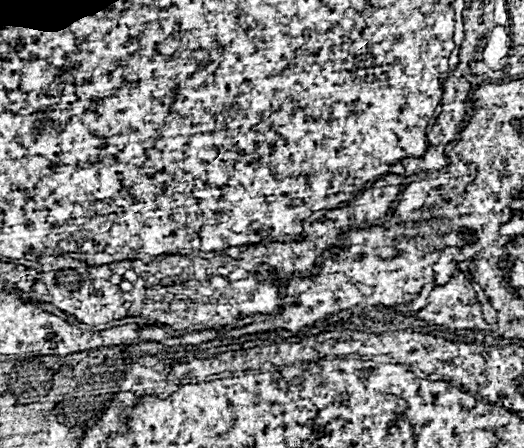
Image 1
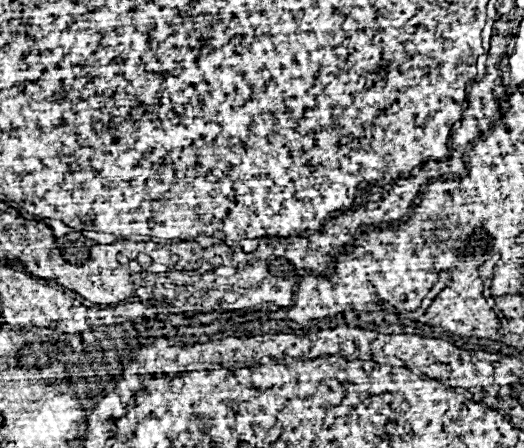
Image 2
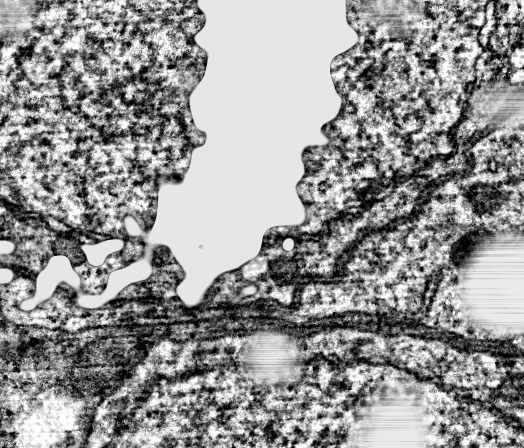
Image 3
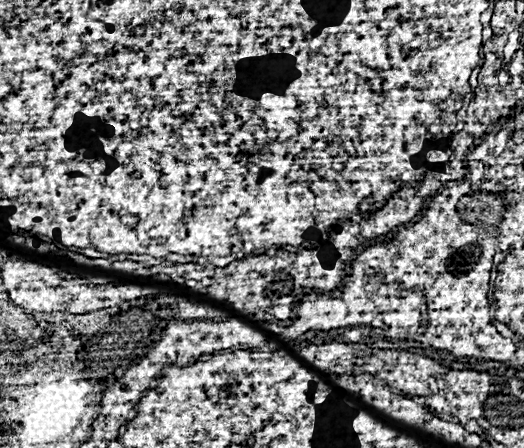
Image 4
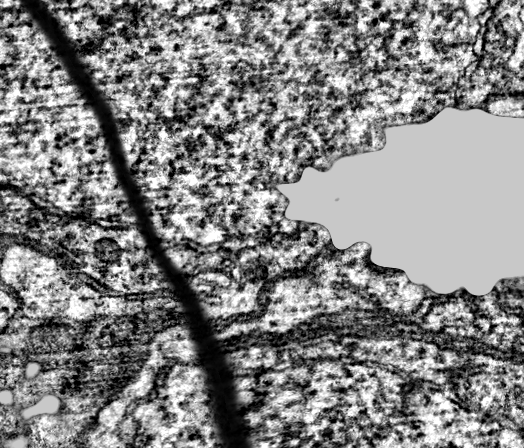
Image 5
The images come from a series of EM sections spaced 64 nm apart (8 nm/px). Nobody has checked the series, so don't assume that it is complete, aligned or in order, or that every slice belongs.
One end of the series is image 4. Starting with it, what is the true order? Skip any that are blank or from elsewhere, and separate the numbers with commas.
4, 3, 2, 1, 5

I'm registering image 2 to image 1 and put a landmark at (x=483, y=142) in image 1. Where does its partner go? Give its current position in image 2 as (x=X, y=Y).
(x=504, y=150)

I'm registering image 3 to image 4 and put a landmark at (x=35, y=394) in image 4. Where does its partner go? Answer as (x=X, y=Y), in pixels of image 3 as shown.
(x=30, y=407)

